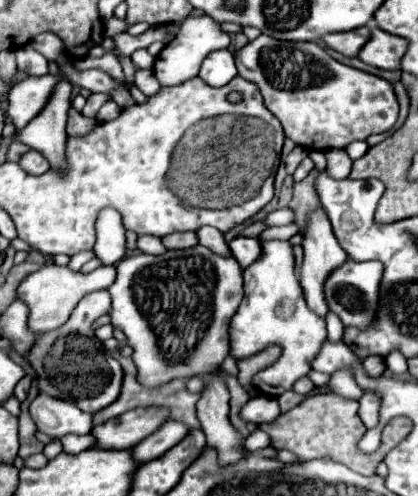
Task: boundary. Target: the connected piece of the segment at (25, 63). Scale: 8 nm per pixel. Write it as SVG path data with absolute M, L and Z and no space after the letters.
M28 44L16 50L16 62L18 62L20 70L24 70L32 76L48 74L48 60Z

